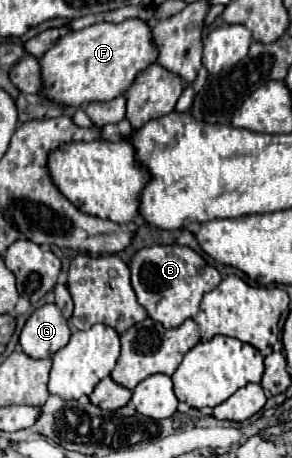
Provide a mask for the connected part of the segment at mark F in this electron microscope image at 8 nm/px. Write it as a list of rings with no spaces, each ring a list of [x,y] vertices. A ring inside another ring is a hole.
[[[132,18],[120,24],[100,22],[68,32],[40,58],[40,96],[54,104],[72,108],[80,108],[98,100],[112,100],[118,94],[124,94],[134,78],[148,64],[152,64],[156,56],[158,54],[152,44],[150,26],[142,20]]]

